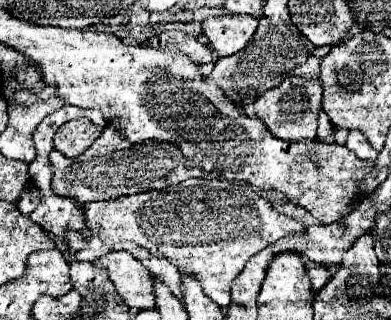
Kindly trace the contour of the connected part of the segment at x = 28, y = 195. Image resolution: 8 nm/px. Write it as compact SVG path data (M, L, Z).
M29 183L29 185L25 187L25 191L23 191L17 207L21 209L21 213L29 215L29 213L37 207L37 203L39 203L39 191L37 191L37 187L35 187L33 183Z

